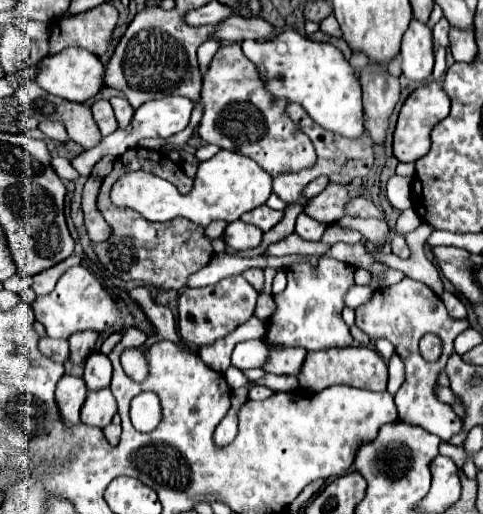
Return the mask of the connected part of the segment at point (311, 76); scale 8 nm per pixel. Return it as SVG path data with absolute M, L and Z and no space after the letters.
M285 31L269 41L245 39L241 45L243 53L257 65L269 93L303 105L315 123L333 133L345 137L359 137L363 133L361 85L355 69L335 45L315 43L297 31Z

